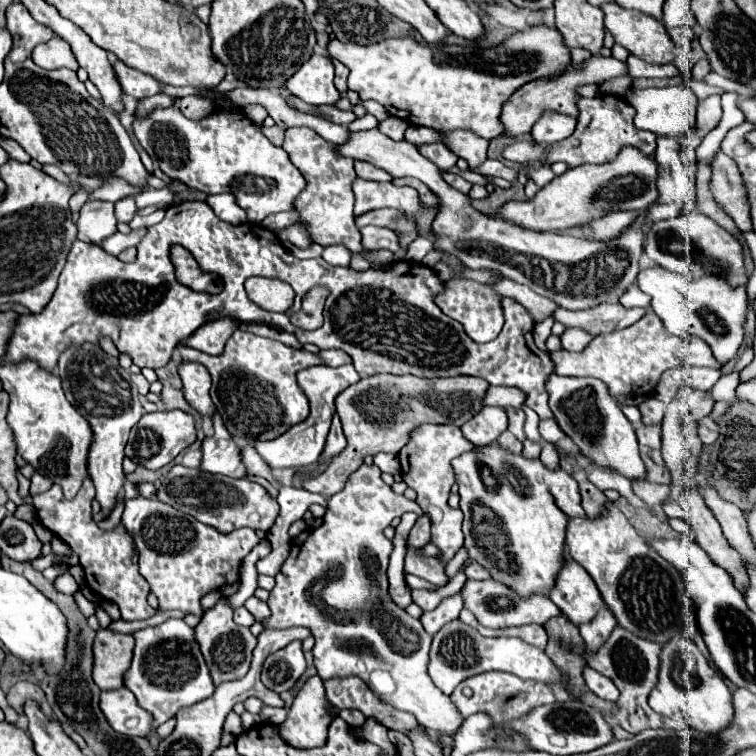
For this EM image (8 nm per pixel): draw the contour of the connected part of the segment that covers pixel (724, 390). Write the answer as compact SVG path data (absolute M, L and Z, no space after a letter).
M732 372L732 374L726 374L722 376L712 388L710 388L710 394L714 400L722 400L729 402L731 405L735 402L736 386L738 386L738 372Z

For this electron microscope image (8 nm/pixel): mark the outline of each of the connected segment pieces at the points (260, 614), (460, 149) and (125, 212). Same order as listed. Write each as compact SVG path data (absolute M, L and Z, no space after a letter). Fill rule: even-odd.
M248 598L246 600L246 610L256 618L256 622L262 622L262 620L266 620L268 616L270 616L270 608L268 608L268 604L266 602L262 602L262 600L258 600L258 598Z
M452 130L452 132L442 132L442 142L444 146L448 146L456 156L468 160L468 164L472 168L480 166L486 160L486 148L488 148L488 140L476 136L470 130ZM450 136L452 142L450 142Z
M124 198L124 200L118 200L116 204L116 218L118 218L118 222L130 222L132 218L134 218L134 214L136 214L136 202L134 202L134 198Z

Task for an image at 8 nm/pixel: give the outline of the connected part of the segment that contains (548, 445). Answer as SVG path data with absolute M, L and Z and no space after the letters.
M544 442L544 444L542 444L540 460L542 460L546 466L554 468L554 470L558 468L558 450L556 450L556 446L554 446L552 442Z

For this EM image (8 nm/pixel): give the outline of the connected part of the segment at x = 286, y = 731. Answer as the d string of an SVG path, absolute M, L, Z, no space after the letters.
M312 676L294 698L288 718L278 724L278 736L294 748L316 748L326 744L326 730L332 718L326 714L324 684Z

